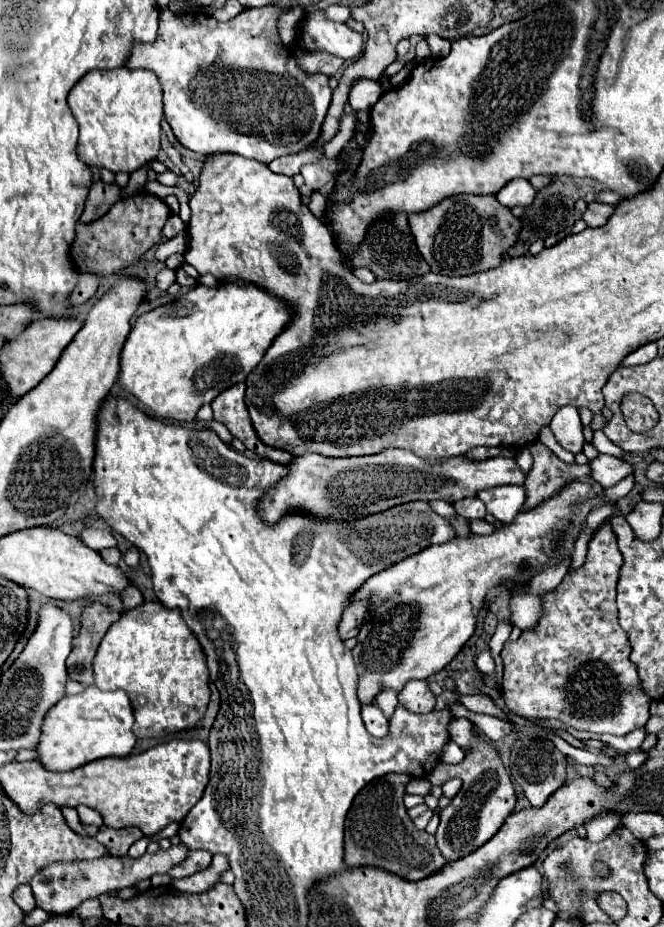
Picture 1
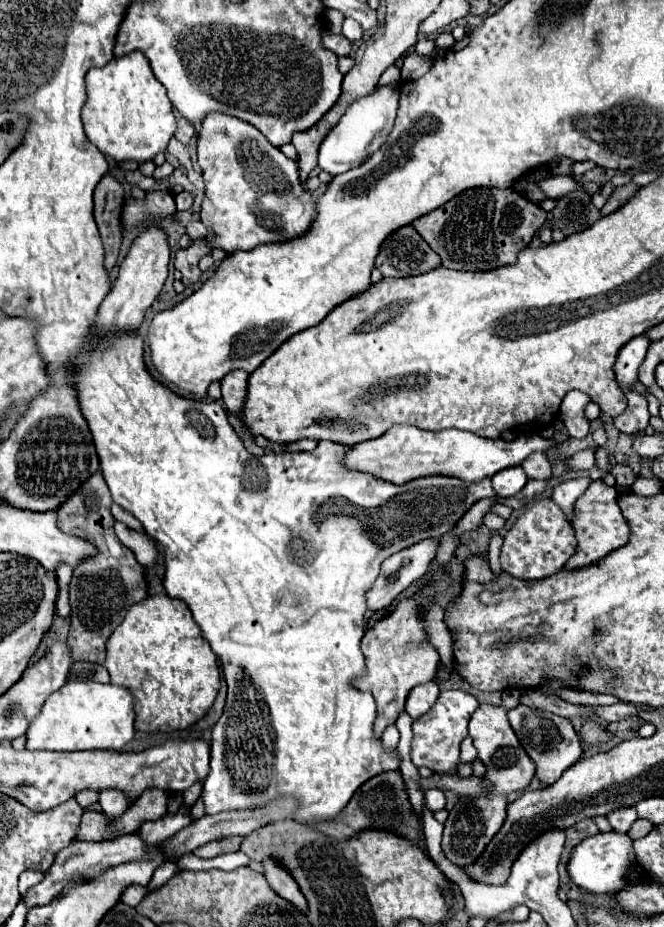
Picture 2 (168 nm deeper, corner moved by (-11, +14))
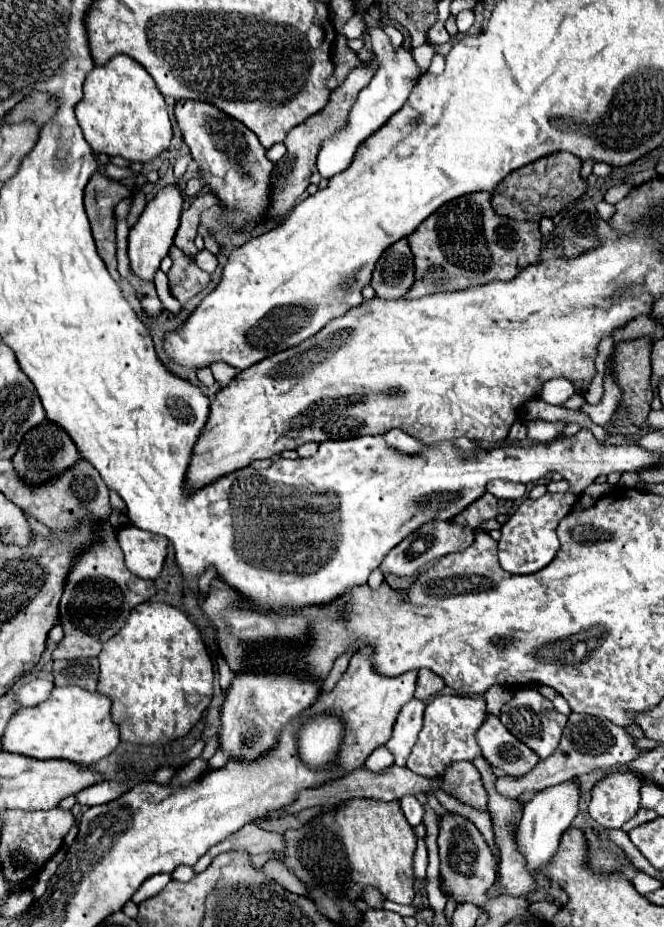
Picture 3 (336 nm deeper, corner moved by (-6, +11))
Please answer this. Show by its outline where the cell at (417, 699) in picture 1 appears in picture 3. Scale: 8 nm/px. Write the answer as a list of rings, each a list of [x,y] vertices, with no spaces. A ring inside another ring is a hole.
[[[412,698],[406,706],[402,706],[398,720],[394,724],[392,736],[386,742],[386,748],[392,752],[394,762],[398,766],[406,766],[406,760],[410,756],[412,746],[416,744],[418,732],[422,730],[422,714],[424,714],[426,704],[422,700]]]

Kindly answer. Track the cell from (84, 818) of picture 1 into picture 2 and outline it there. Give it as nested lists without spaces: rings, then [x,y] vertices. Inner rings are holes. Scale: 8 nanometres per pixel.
[[[81,791],[81,793],[75,795],[75,799],[77,799],[77,803],[79,803],[83,809],[87,809],[87,807],[91,807],[93,803],[99,801],[99,793],[97,793],[97,791]]]

